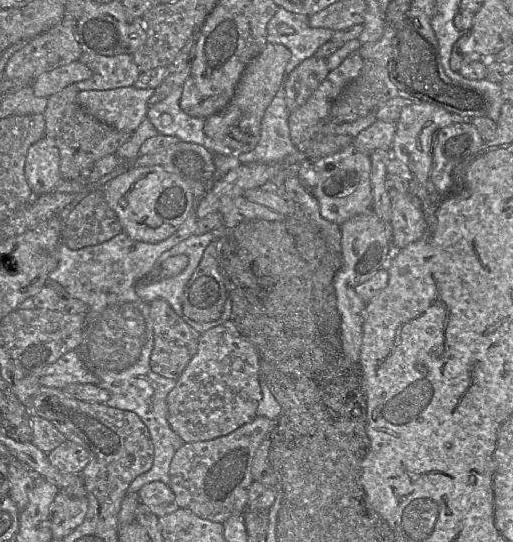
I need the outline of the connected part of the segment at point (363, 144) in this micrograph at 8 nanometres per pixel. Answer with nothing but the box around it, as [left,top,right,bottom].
[353,120,396,155]

